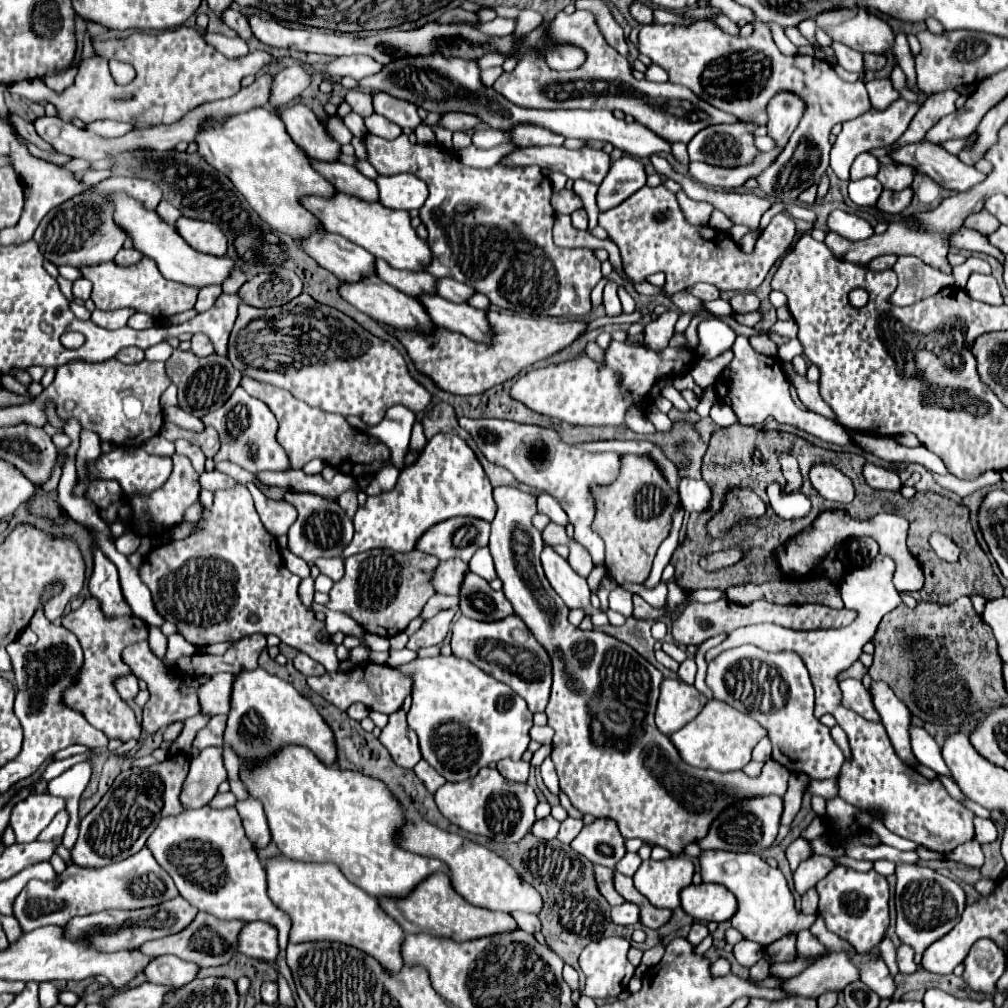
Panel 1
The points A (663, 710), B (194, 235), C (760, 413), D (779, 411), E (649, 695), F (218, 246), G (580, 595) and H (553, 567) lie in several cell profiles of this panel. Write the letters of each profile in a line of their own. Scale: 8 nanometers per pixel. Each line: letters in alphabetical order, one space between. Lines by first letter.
A
B F
C D
E
G H

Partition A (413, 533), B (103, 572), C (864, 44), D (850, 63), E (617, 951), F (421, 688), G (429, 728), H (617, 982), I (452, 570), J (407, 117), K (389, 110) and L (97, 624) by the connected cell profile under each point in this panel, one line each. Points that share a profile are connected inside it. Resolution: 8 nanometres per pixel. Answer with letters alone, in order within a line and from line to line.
A
B
C
D
E H
F G
I
J K
L

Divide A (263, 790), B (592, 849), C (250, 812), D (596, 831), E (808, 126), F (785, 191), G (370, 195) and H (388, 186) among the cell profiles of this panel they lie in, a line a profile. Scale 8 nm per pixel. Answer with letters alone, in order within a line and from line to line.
A
B D
C
E F
G
H

